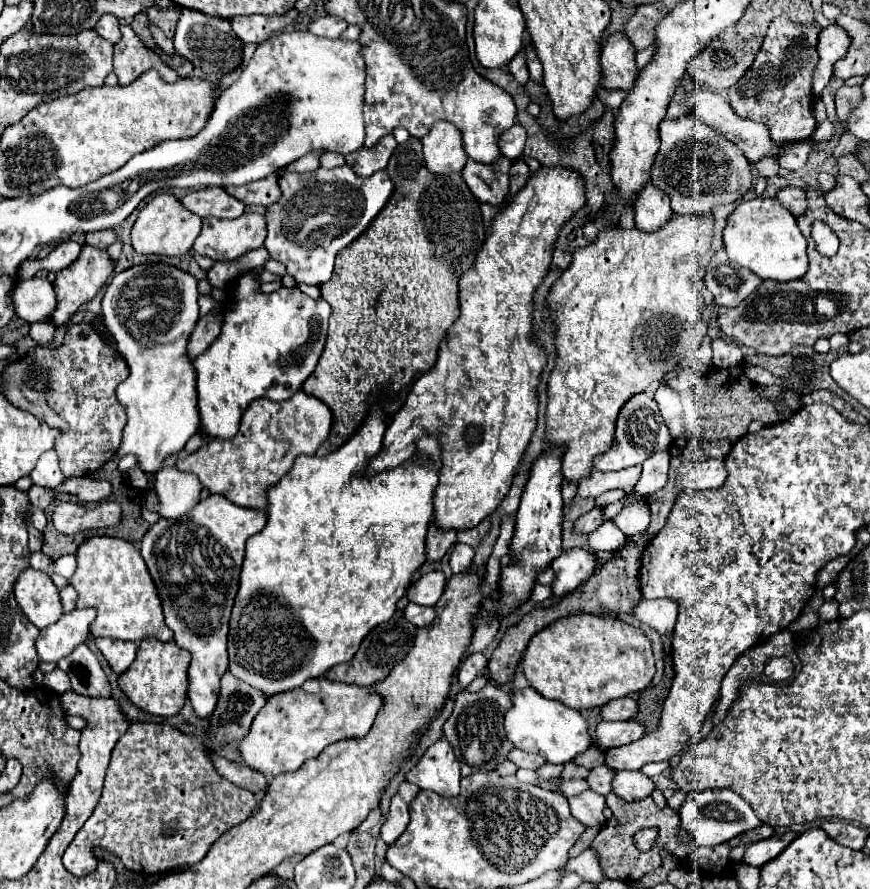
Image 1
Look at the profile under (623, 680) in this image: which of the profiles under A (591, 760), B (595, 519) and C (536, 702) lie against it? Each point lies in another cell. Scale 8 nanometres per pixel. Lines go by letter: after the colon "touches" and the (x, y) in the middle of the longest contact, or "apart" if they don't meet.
A: apart
B: apart
C: touches (555, 699)

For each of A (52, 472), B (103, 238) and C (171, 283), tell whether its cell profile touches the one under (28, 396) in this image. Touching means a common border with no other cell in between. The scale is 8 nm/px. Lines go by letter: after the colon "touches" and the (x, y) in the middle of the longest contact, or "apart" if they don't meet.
A: touches (58, 462)
B: apart
C: touches (118, 398)

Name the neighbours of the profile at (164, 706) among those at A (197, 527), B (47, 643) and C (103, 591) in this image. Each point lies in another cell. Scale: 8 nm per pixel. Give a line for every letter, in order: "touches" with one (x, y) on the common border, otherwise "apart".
A: touches (188, 665)
B: apart
C: touches (156, 638)

